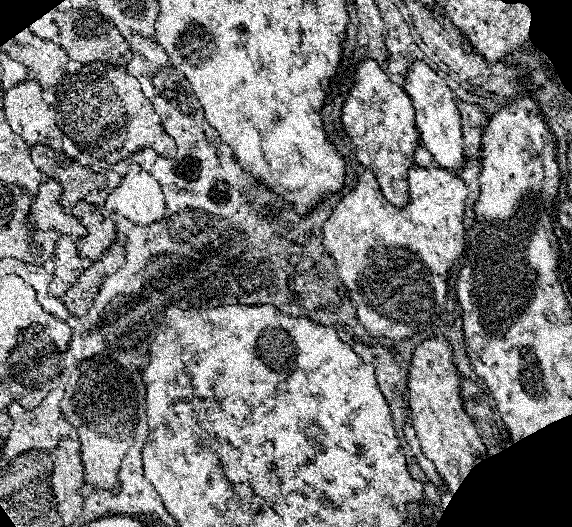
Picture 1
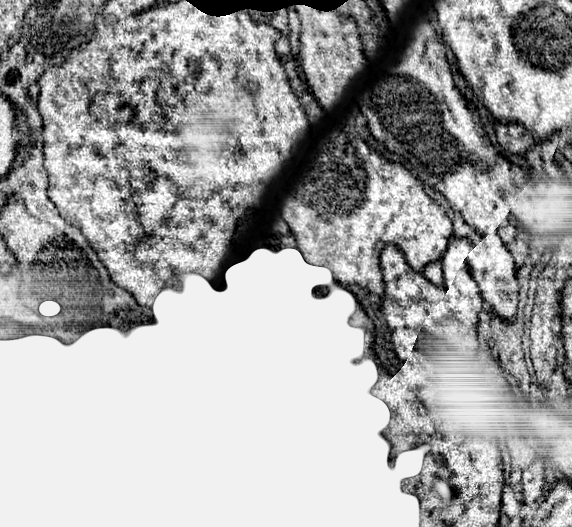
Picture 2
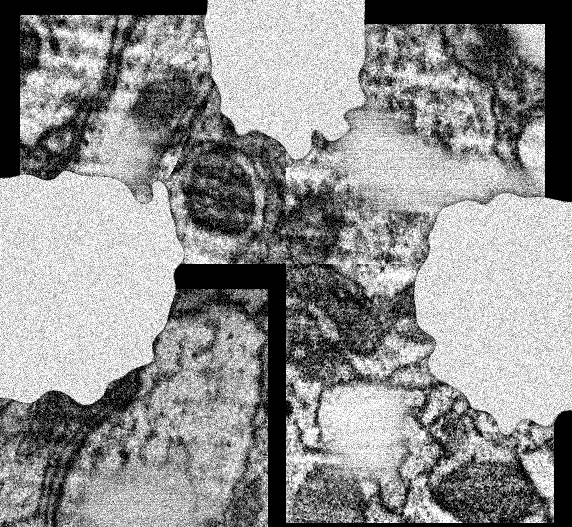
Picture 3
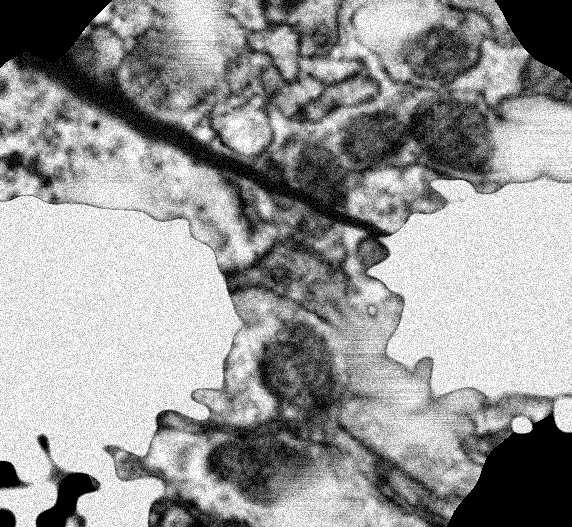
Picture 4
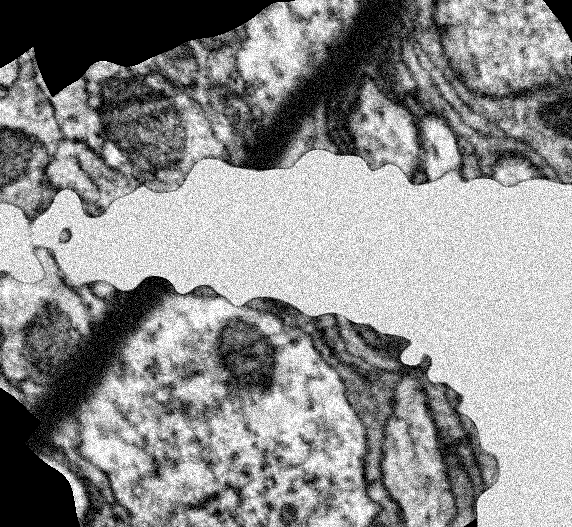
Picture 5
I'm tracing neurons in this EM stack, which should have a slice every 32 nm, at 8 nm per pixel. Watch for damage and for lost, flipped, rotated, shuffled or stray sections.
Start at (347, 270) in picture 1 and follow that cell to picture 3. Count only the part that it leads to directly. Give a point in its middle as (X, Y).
(194, 222)

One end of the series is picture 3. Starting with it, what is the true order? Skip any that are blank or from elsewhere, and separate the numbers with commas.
3, 5, 4, 2, 1

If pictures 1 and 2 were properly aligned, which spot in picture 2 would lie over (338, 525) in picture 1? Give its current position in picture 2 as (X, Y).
(182, 46)

